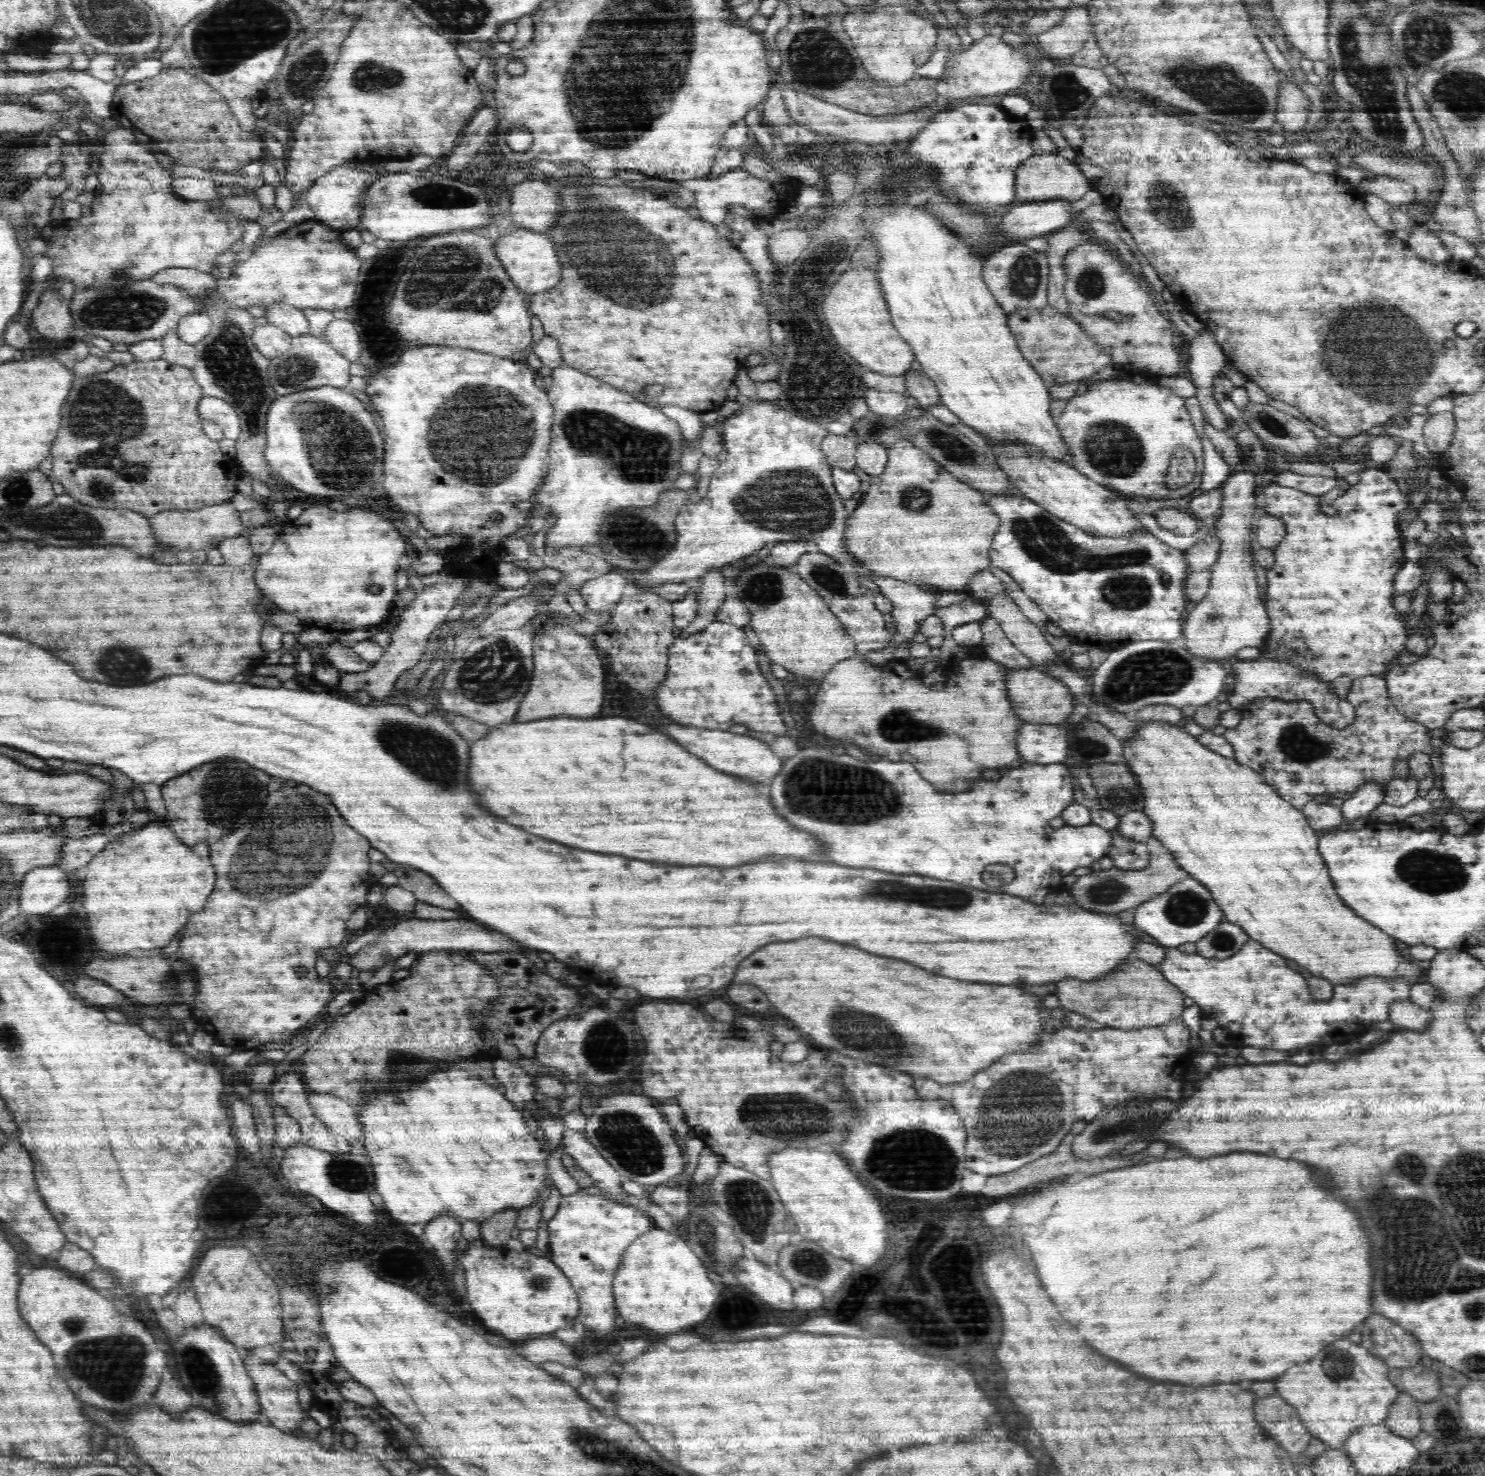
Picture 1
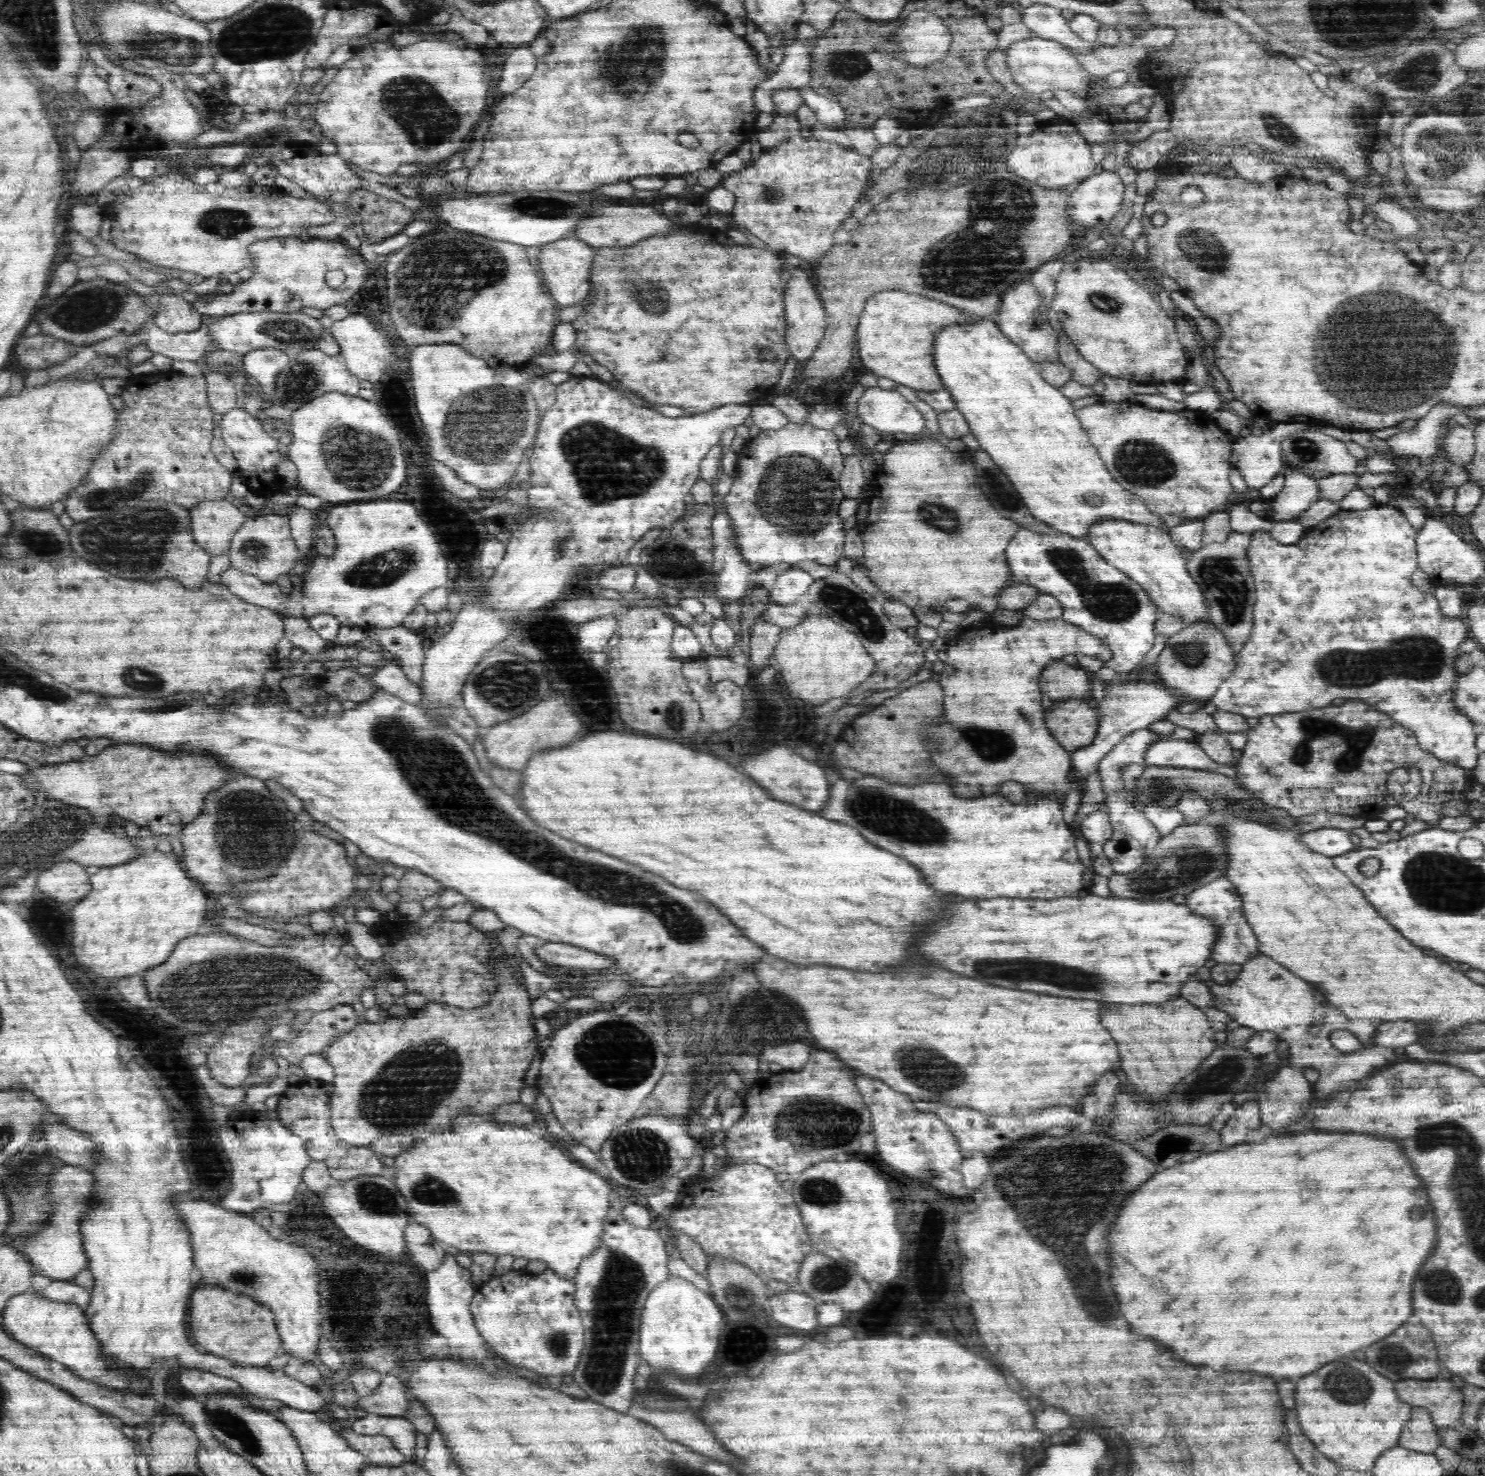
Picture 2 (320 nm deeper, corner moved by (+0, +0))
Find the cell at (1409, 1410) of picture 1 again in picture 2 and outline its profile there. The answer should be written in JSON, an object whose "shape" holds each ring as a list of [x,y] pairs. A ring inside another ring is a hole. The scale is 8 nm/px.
{"shape":[[[1412,1407],[1410,1420],[1402,1426],[1398,1444],[1408,1450],[1432,1454],[1442,1444],[1436,1428],[1427,1409]]]}

